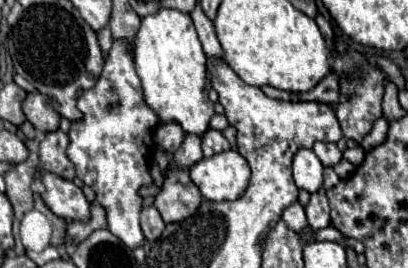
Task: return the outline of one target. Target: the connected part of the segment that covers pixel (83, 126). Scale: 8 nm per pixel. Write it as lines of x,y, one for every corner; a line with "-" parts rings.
114,39
112,49
104,55
104,67
96,85
78,97
78,109
82,111
82,119
72,123
68,159
74,163
76,175
94,189
96,203
106,211
110,233
134,249
144,243
140,229
140,189
152,185
148,157
154,145
154,127
158,127
160,119
144,101
126,39

